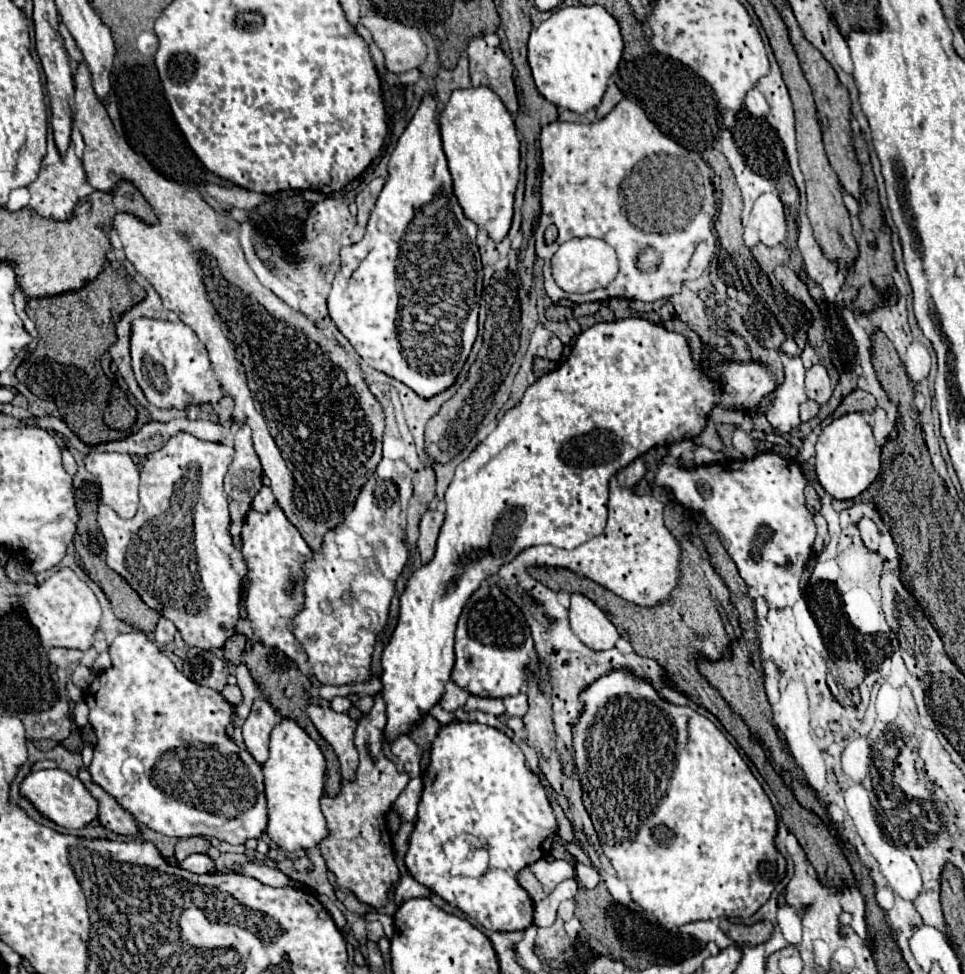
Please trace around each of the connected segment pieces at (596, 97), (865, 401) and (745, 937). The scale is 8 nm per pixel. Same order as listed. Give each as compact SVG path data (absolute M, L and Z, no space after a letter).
M600 5L562 7L530 33L528 65L540 95L560 109L586 113L600 105L608 79L622 57L622 49L620 27L606 9Z
M856 389L856 391L852 391L850 395L846 395L846 397L842 399L842 403L840 403L838 409L834 411L832 419L838 419L840 415L852 413L852 411L872 411L874 407L876 407L874 397L872 397L870 393L866 393L866 391Z
M758 921L754 925L744 925L744 923L730 923L726 935L738 943L738 945L758 945L770 939L772 933L772 923L770 921Z

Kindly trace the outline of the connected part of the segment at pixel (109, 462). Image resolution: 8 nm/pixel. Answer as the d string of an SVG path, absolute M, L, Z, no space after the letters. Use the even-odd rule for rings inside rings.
M90 451L84 467L100 483L100 503L110 505L122 519L132 519L138 511L138 469L130 455Z

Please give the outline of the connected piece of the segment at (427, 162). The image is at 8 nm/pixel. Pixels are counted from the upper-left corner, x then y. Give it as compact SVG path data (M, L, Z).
M426 95L390 155L390 177L370 213L364 239L340 251L342 265L328 297L332 321L364 363L402 381L420 397L442 393L454 383L478 333L476 323L482 295L482 263L476 247L478 227L464 217L452 193L452 177L434 117L436 99Z

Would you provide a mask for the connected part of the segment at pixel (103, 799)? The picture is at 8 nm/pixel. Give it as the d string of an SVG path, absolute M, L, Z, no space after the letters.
M86 767L78 769L78 779L84 783L90 795L98 801L98 821L102 823L102 827L118 835L138 835L140 825L136 823L132 813L122 809L122 805L118 805L118 801L110 797L110 793L106 793L100 785L96 785Z

